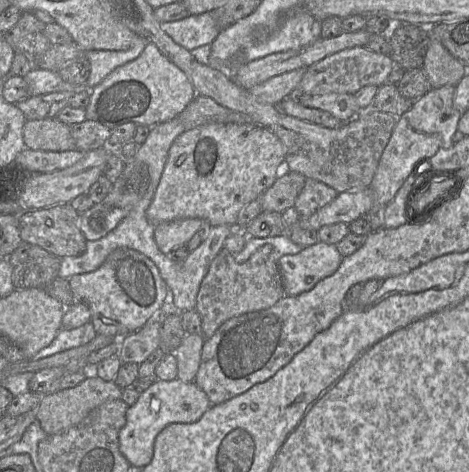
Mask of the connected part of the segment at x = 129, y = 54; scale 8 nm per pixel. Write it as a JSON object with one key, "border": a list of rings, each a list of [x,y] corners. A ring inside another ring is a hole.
{"border":[[[136,37],[136,42],[127,50],[87,50],[85,56],[90,62],[90,74],[86,88],[91,90],[101,83],[113,70],[136,59],[144,50],[147,43],[145,38]]]}

